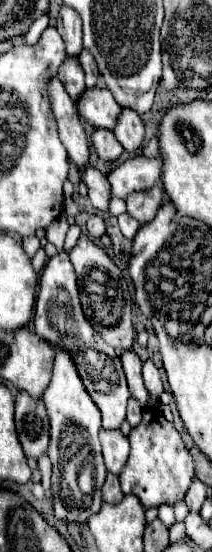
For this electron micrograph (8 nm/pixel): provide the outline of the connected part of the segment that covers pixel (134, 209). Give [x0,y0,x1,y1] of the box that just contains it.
[126,184,162,224]

